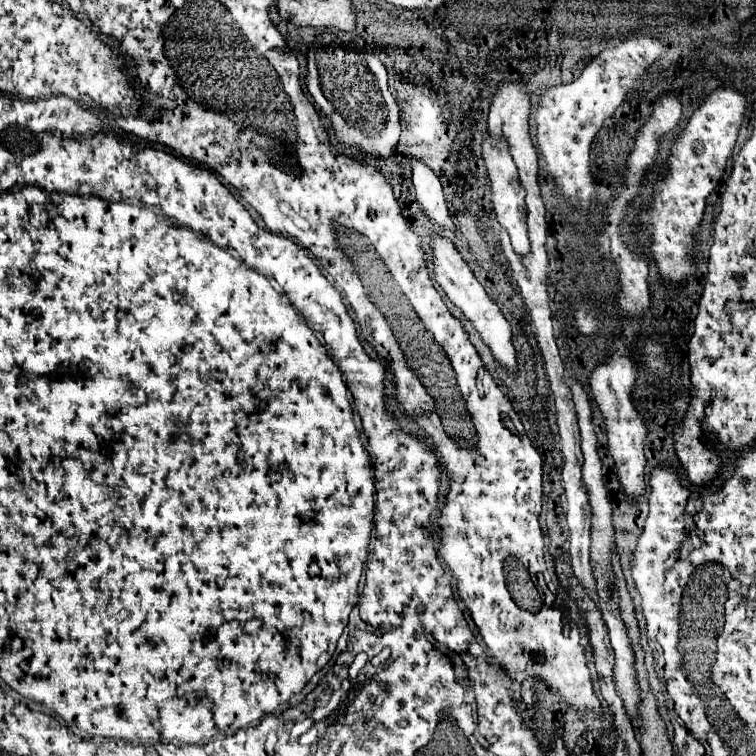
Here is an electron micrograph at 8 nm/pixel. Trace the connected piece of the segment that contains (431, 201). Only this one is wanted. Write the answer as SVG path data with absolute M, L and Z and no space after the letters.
M415 161L413 165L413 185L415 185L417 203L423 207L429 221L441 229L457 231L451 219L451 213L445 205L443 187L441 187L439 177L419 161Z

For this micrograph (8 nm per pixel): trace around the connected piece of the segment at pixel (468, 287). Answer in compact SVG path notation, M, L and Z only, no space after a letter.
M433 235L431 247L433 247L433 253L435 253L435 261L433 261L435 269L433 271L435 271L437 283L447 293L447 297L461 309L461 313L471 321L475 331L481 335L483 343L491 349L495 361L499 361L507 369L507 373L515 375L515 371L517 371L517 351L515 351L513 341L511 341L511 325L509 325L509 321L503 317L499 307L487 297L485 289L475 279L475 275L471 273L471 269L461 259L461 255L457 253L457 249L453 247L453 243L449 239Z

